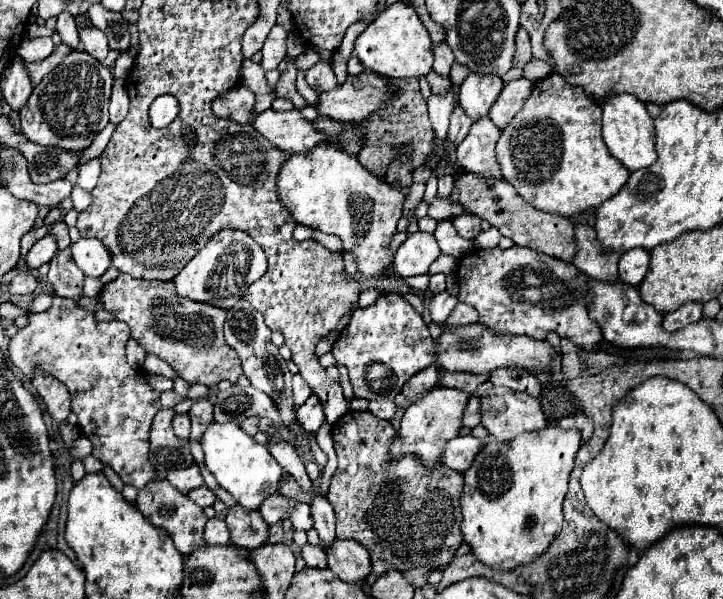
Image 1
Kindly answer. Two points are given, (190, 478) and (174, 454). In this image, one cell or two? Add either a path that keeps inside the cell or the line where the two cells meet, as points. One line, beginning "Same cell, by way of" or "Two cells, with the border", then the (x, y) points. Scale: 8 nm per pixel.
Two cells, with the border (165, 478), (166, 474), (169, 471), (186, 469), (187, 467), (192, 467), (194, 464), (196, 464)

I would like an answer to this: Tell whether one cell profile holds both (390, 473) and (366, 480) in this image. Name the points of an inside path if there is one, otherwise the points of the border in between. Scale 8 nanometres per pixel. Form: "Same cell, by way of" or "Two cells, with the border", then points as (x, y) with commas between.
Same cell, by way of (378, 477)

